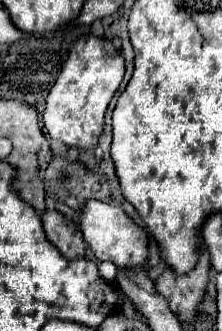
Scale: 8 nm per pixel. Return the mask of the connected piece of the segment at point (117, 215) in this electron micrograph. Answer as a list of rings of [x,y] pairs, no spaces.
[[[89,201],[79,217],[79,225],[89,249],[97,255],[99,261],[113,261],[121,269],[145,269],[149,257],[149,239],[147,233],[131,221],[121,207],[107,205],[101,201]]]

